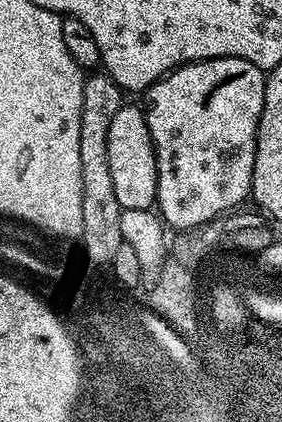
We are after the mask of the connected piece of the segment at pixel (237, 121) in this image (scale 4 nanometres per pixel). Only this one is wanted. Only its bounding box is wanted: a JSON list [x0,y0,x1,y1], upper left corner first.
[144,58,266,231]

